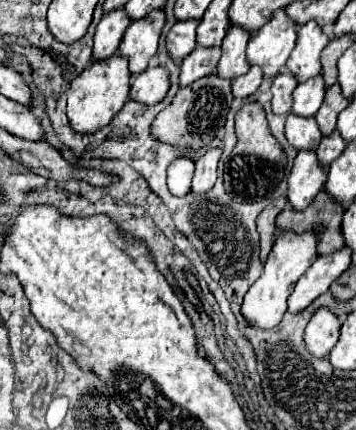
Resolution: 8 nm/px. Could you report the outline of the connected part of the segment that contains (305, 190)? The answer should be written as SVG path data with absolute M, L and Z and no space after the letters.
M299 151L287 179L287 201L295 211L307 209L313 197L323 189L327 175L319 167L315 151Z

